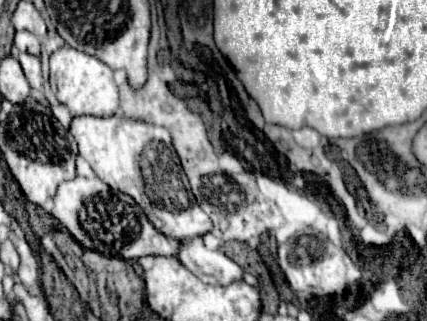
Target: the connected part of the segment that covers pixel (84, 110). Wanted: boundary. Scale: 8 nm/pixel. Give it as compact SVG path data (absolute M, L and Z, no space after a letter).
M62 45L50 55L50 77L56 81L56 97L72 115L106 117L118 113L118 85L112 75L112 69L98 57L72 49L70 45Z

